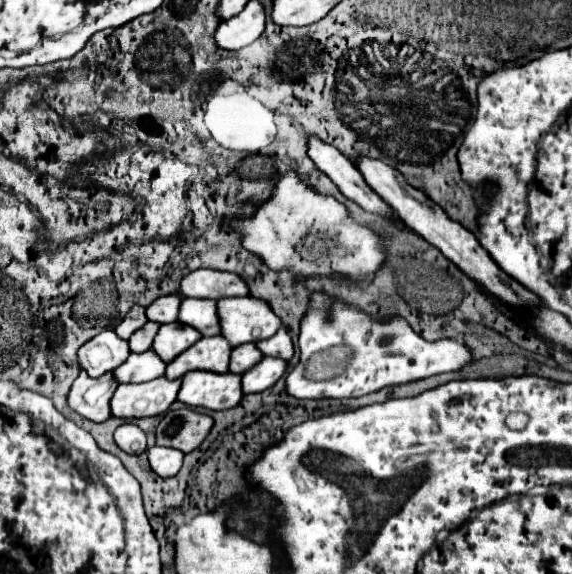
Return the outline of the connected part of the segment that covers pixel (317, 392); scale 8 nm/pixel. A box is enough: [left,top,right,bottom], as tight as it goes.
[286,293,472,399]

